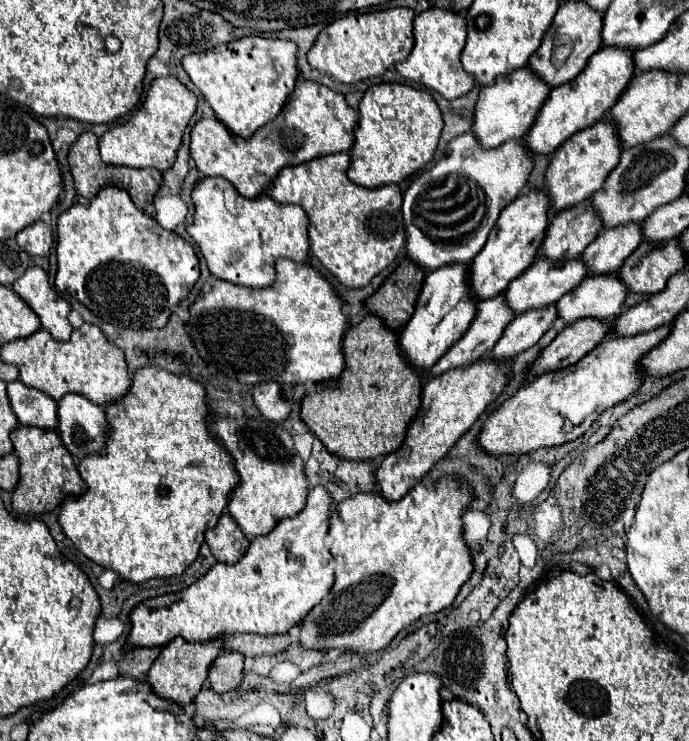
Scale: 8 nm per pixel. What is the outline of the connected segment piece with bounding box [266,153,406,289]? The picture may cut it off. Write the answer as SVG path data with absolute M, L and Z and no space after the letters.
M334 153L312 159L302 165L284 167L268 197L276 203L300 205L310 219L310 249L346 287L366 287L372 277L386 269L406 243L406 231L402 221L402 191L398 185L382 185L366 189L352 183L346 175L350 167L348 153Z

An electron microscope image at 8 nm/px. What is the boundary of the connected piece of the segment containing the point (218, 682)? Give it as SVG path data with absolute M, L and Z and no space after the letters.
M224 651L216 657L208 671L208 681L212 691L228 693L236 689L244 673L244 655L238 651Z

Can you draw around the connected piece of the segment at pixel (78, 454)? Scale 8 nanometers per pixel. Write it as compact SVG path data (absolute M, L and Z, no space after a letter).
M68 393L58 401L58 433L76 461L98 453L108 439L108 421L102 405Z

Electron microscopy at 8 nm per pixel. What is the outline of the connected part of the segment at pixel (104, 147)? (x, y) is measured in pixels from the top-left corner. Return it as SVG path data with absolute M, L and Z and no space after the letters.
M174 75L158 77L152 81L146 101L123 125L106 131L100 139L100 155L104 163L128 165L128 167L154 167L166 171L176 159L176 151L182 143L184 129L196 111L198 97L182 85Z

